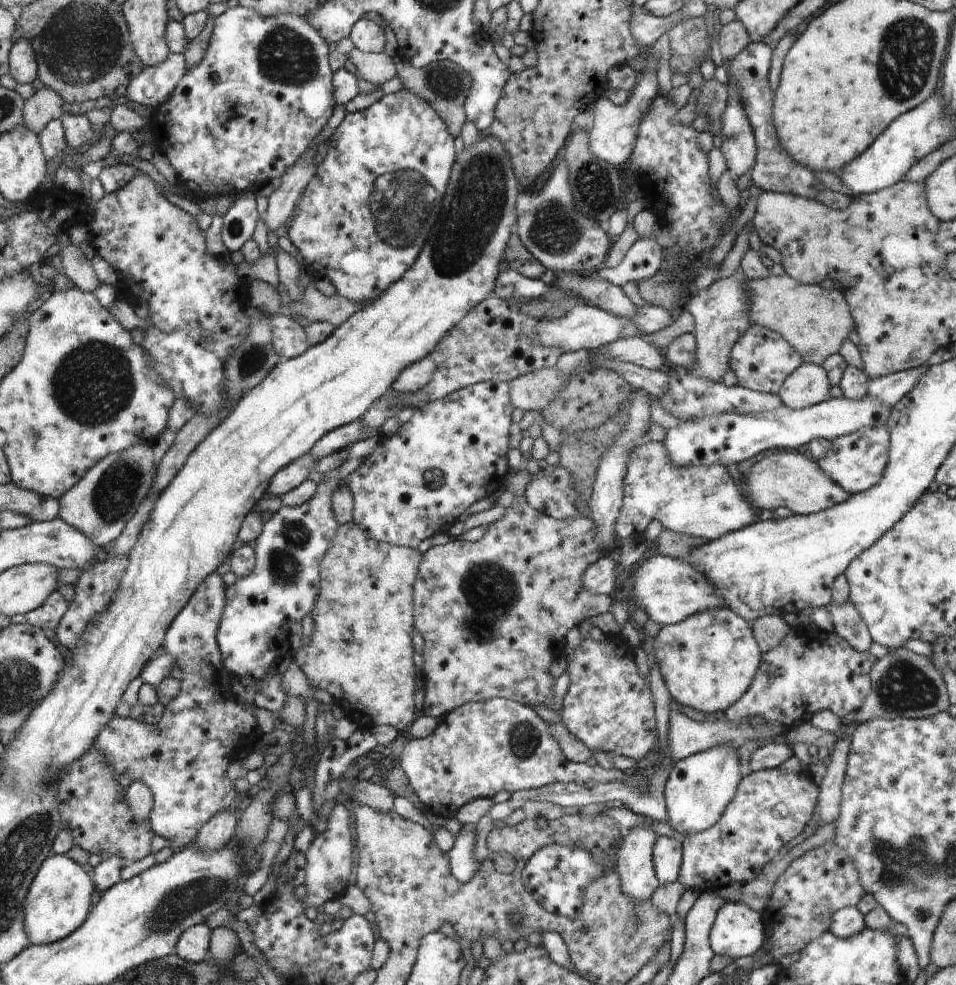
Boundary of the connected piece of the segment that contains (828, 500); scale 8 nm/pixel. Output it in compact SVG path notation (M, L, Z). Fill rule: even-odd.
M779 450L756 462L751 468L750 476L748 476L748 484L742 486L742 492L753 506L758 504L760 508L768 508L768 510L785 506L788 510L792 510L794 515L820 513L834 505L848 501L852 496L849 491L843 489L822 469L819 469L815 460L785 450ZM744 488L748 490L748 494Z

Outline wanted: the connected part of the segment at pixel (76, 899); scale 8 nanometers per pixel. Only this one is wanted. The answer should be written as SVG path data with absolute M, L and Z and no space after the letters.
M50 855L42 865L26 901L27 925L33 944L50 944L74 934L74 930L84 924L90 914L94 885L88 874L70 856Z

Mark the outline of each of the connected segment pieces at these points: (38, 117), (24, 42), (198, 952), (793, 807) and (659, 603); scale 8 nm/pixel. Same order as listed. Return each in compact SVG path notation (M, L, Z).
M44 86L27 101L25 125L40 135L53 120L65 116L64 104L66 100L57 90Z
M20 38L11 52L11 76L20 84L33 83L39 77L39 60L30 39Z
M206 923L194 925L181 934L174 952L188 962L197 963L209 958L211 929Z
M796 756L779 767L744 774L737 794L717 824L702 832L686 835L681 843L682 856L677 881L687 889L697 888L701 893L708 893L717 892L731 884L754 880L764 866L777 856L780 848L805 830L804 826L810 822L814 806L817 805L816 798L818 786Z
M655 554L632 572L634 575L632 594L637 604L644 609L650 620L673 625L714 607L726 607L723 599L713 591L706 575L698 572L689 562Z

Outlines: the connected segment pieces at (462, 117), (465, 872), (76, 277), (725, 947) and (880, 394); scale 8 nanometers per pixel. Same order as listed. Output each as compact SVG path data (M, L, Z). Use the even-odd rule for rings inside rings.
M399 54L390 59L396 67L396 75L398 75L402 84L409 91L413 91L414 94L426 99L426 102L434 106L453 137L460 136L461 128L467 121L467 116L465 115L465 100L471 90L471 76L458 63L449 61L447 58L433 61L432 64L428 64L419 69Z
M464 825L455 837L454 846L449 850L449 862L455 879L465 883L474 878L481 862L474 857L476 826Z
M71 243L61 251L65 273L75 286L87 293L93 293L101 286L100 279L95 273L94 263L84 257L79 246Z
M725 903L713 922L709 943L714 954L742 958L754 956L765 944L760 914L744 903Z
M919 366L914 370L898 371L877 379L869 379L867 394L892 408L921 381L927 368Z

